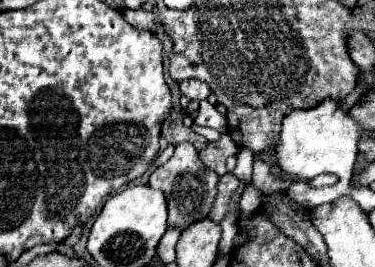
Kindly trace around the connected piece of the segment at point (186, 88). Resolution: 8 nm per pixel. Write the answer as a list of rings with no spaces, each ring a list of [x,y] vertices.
[[[197,79],[181,81],[179,83],[179,89],[189,99],[205,99],[211,93],[211,87],[207,83],[203,83],[203,81],[197,81]]]

